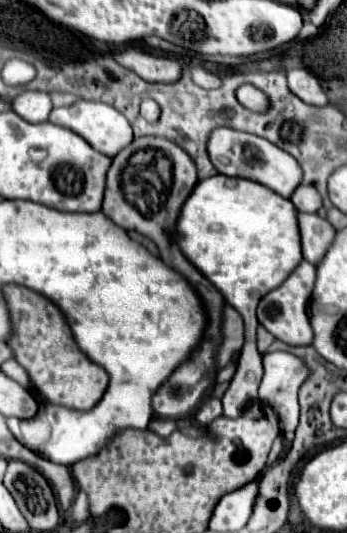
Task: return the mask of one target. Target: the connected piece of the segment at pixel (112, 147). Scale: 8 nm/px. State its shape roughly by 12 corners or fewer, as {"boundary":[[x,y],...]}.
{"boundary":[[76,100],[50,122],[76,132],[104,156],[134,140],[114,106]]}

